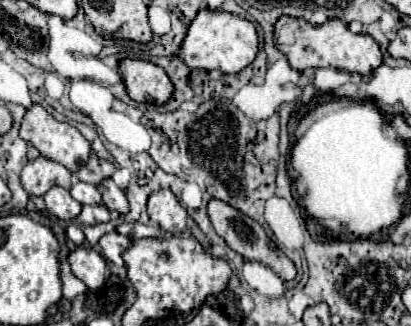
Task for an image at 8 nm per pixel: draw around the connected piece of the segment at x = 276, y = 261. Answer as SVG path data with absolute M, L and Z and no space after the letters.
M210 198L210 202L208 202L208 216L210 216L210 222L212 222L216 234L222 236L226 240L226 244L234 252L238 252L242 258L246 258L246 260L258 260L258 262L270 266L286 282L292 282L294 280L294 276L296 276L294 262L266 236L264 228L256 220L252 220L250 216L238 212L236 208L232 208L230 204L226 204L226 202L218 200L218 198Z

